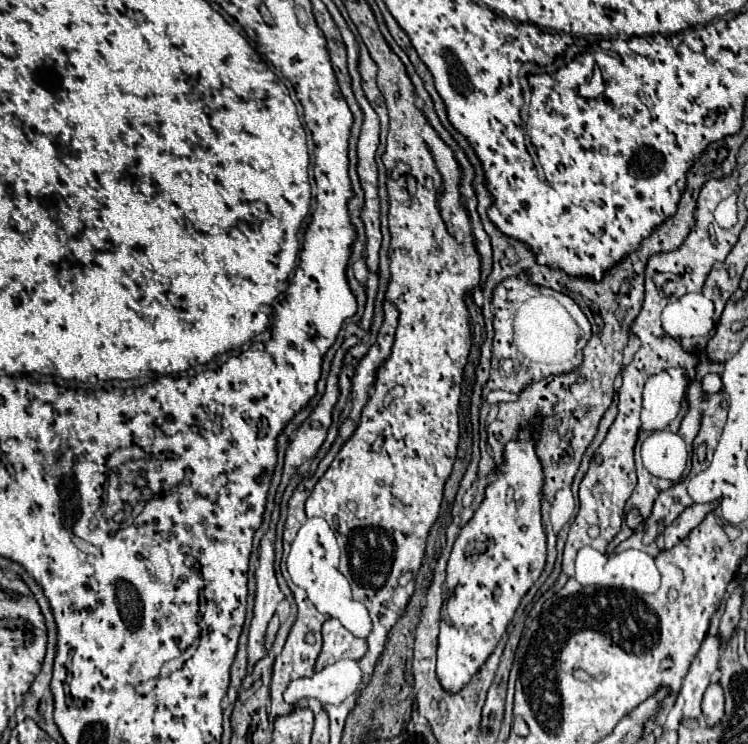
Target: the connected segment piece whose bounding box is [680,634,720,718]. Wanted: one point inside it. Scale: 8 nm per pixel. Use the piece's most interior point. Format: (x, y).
(706, 661)

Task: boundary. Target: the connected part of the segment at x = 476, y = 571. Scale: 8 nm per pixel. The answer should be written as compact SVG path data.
M520 430L516 442L508 442L504 464L496 482L486 488L486 498L474 518L460 530L448 560L448 598L444 612L448 622L440 624L436 676L450 694L460 692L492 654L504 636L514 612L538 580L546 564L546 534L540 516L540 494L544 474L534 454L530 430Z

